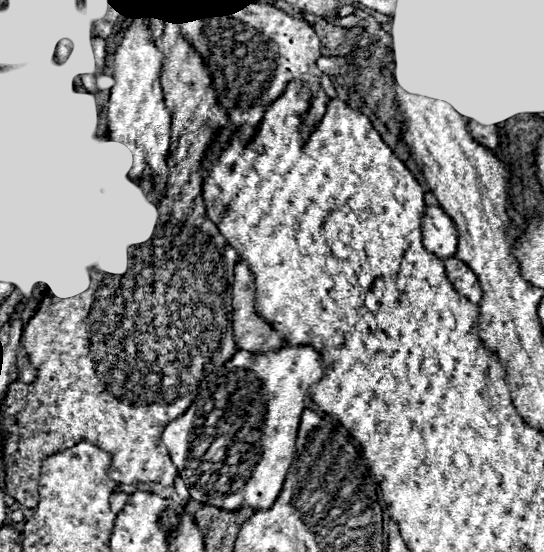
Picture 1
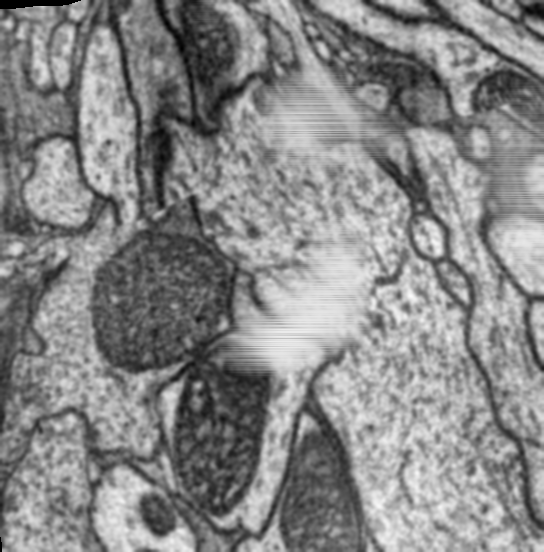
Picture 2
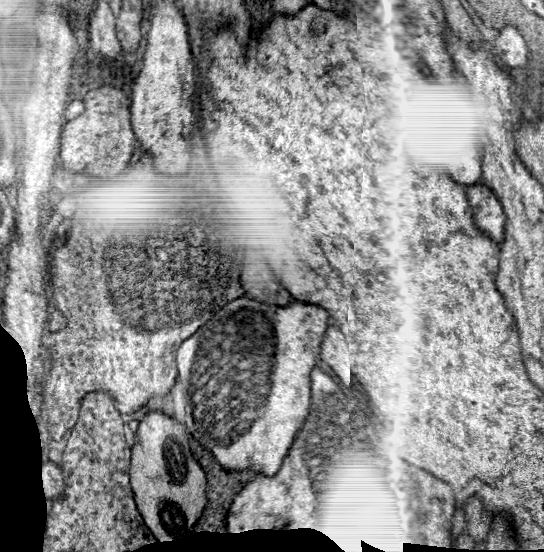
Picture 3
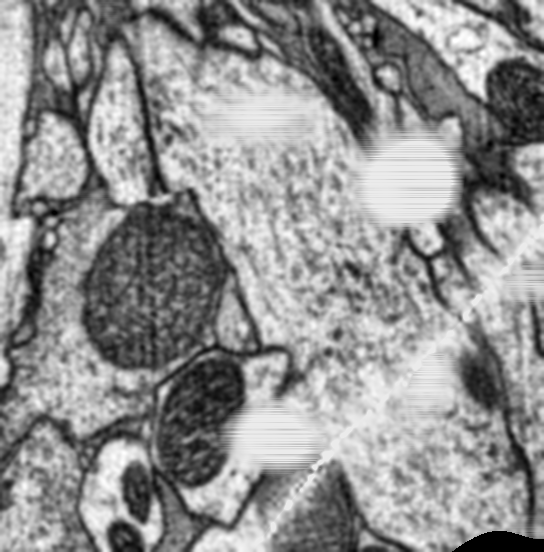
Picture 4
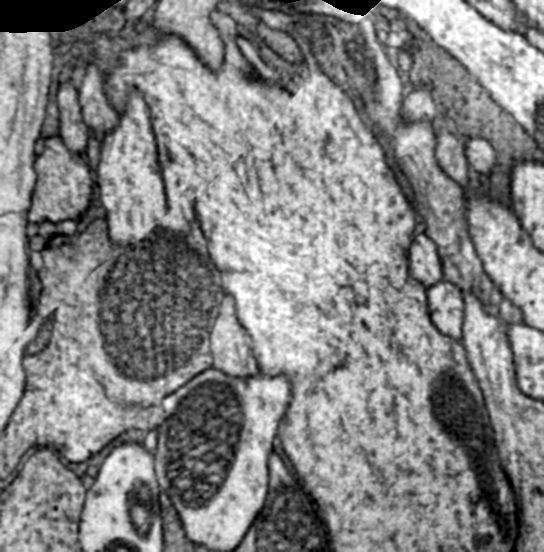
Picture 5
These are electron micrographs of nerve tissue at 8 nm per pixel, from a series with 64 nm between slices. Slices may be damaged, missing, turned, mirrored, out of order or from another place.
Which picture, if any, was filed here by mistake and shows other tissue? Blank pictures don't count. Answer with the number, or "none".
none

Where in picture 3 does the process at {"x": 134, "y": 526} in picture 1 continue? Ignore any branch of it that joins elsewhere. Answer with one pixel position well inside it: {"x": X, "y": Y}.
{"x": 169, "y": 491}

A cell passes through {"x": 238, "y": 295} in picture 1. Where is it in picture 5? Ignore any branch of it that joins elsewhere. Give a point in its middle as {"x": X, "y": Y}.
{"x": 231, "y": 353}

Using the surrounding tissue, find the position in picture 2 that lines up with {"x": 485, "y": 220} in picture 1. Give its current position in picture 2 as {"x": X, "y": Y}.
{"x": 475, "y": 224}

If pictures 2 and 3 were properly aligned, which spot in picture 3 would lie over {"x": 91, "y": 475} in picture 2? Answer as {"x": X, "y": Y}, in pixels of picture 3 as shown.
{"x": 129, "y": 441}

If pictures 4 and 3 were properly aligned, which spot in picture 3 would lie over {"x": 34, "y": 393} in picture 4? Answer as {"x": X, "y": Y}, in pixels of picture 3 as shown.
{"x": 80, "y": 375}

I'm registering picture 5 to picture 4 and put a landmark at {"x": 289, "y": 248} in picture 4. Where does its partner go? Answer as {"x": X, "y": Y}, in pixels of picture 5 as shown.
{"x": 294, "y": 272}

